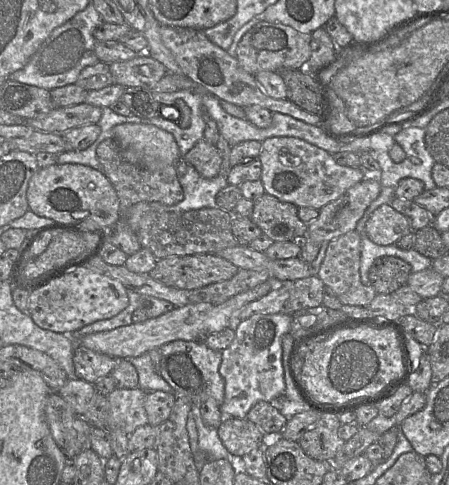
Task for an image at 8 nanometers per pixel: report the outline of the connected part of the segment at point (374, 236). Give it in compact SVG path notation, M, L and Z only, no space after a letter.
M390 204L379 206L369 217L365 225L365 234L380 246L395 244L411 229L409 219L396 211Z

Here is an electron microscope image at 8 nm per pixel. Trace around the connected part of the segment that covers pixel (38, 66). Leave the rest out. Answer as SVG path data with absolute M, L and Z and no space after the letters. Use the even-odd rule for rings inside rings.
M92 2L63 25L55 28L40 45L29 62L12 73L8 80L15 80L47 90L75 84L81 71L99 61L95 54L94 30L104 23Z

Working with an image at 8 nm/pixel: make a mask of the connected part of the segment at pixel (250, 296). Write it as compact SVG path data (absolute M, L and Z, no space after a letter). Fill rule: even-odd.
M270 277L267 281L220 304L201 302L175 307L173 310L158 317L150 318L143 322L133 322L130 325L109 331L88 334L82 338L75 339L75 341L78 341L81 346L115 359L138 357L175 340L204 342L209 335L220 332L225 328L235 330L240 322L238 318L239 313L245 305L258 300L271 289L282 285L284 285L282 281L277 280L275 277Z

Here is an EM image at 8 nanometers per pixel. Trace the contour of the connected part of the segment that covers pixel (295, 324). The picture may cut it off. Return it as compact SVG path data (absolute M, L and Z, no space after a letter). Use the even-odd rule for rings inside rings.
M323 304L304 308L291 314L291 327L289 334L298 341L316 332L328 329L347 320L341 310L335 310Z

